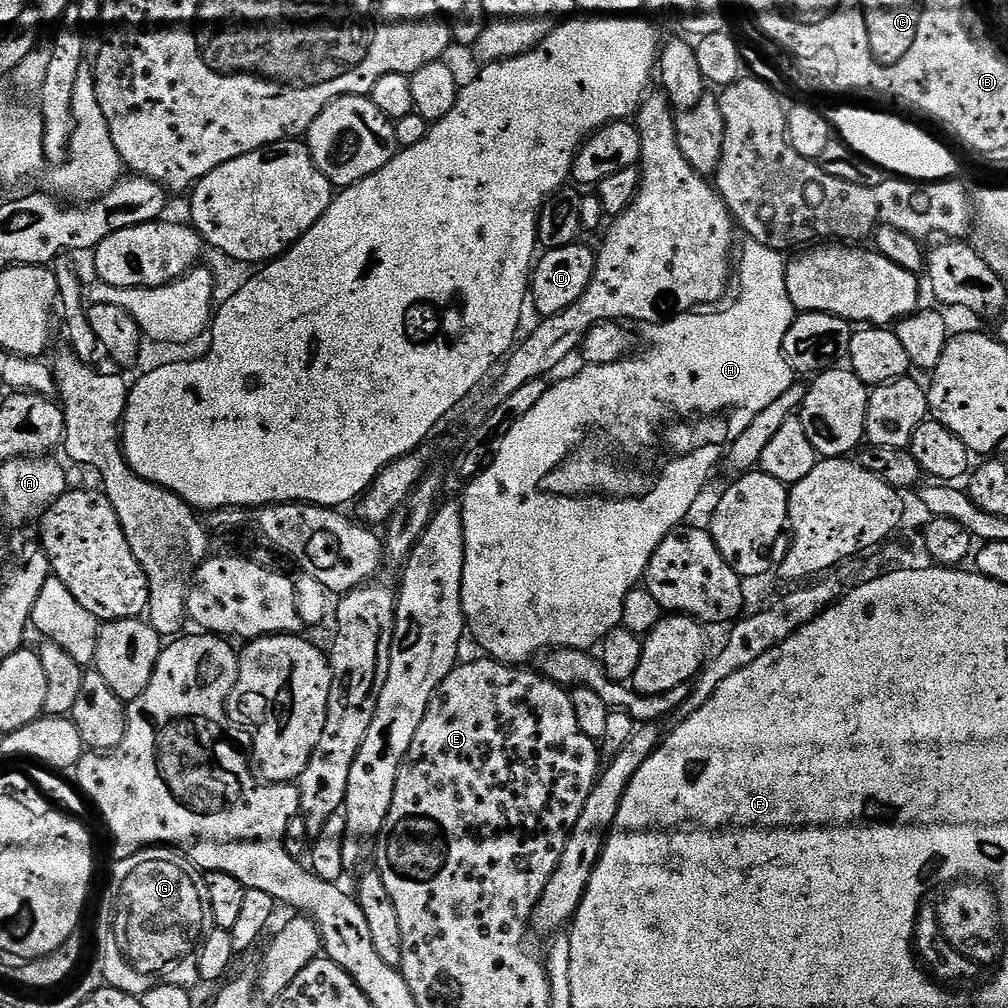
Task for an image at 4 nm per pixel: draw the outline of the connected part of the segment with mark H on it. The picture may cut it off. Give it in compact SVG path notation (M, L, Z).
M755 242L745 243L744 253L738 256L738 280L744 289L729 308L697 310L671 320L653 324L647 329L648 340L653 344L645 356L633 355L613 364L584 364L581 372L553 383L542 394L538 406L529 410L526 418L515 420L510 430L495 449L496 457L479 476L472 477L463 489L462 526L464 527L464 573L462 574L462 606L467 631L485 648L487 655L501 664L523 665L524 660L539 657L554 648L582 648L592 650L612 631L621 627L623 603L627 595L643 581L648 563L658 546L668 535L677 531L692 512L696 499L704 492L716 463L721 463L729 444L732 444L777 398L782 398L794 382L792 368L784 357L784 335L796 321L798 311L786 290L786 260L775 252Z

